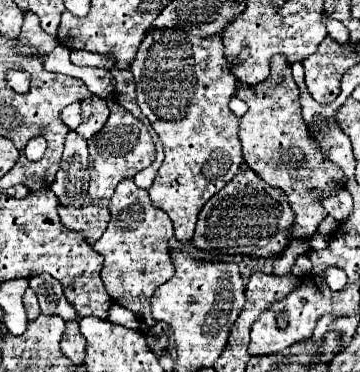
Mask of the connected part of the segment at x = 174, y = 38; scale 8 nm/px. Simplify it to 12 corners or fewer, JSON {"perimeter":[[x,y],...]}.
{"perimeter":[[147,33],[129,69],[165,147],[149,197],[193,237],[243,163],[219,35]]}

